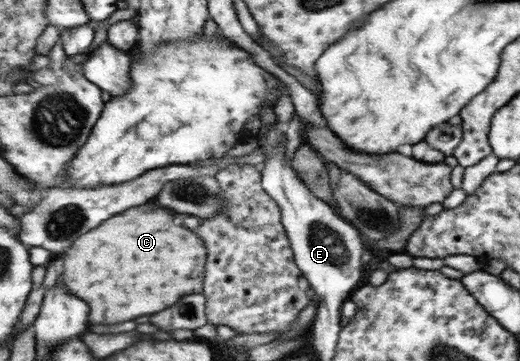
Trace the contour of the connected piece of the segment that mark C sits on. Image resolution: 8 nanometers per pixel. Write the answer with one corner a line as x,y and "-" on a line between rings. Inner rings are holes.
146,203
142,207
132,207
82,235
76,241
76,247
72,245
68,249
66,259
64,285
70,289
70,293
76,293
76,297
88,301
92,309
92,323
114,325
142,315
160,313
172,307
184,295
203,294
208,248
203,238
194,231
174,225
174,213
170,209
158,203

